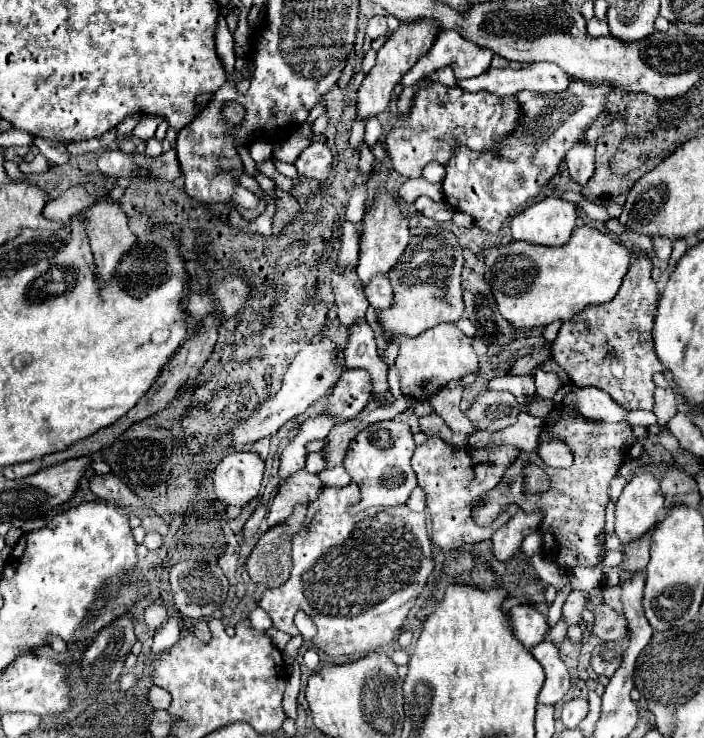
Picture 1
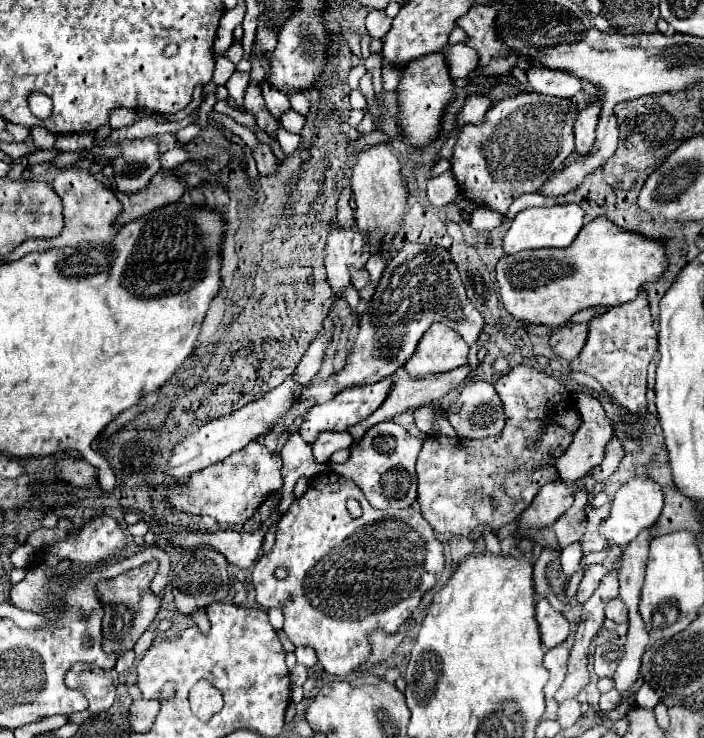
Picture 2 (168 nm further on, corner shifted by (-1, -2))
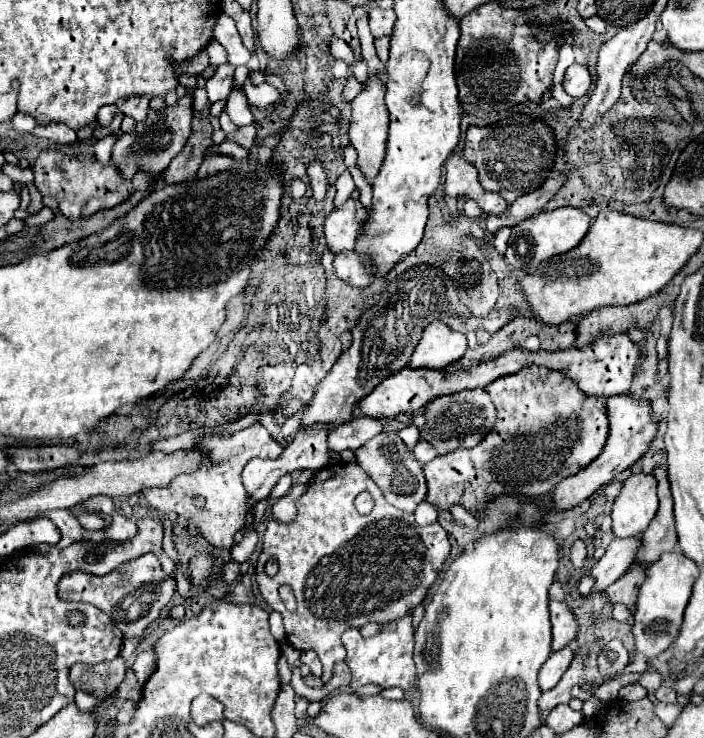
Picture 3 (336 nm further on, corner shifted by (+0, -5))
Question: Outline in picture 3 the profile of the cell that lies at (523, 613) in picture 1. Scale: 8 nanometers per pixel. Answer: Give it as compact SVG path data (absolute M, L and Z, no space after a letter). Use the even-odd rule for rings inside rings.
M550 601L550 621L552 621L552 649L560 651L578 633L576 615L562 601Z

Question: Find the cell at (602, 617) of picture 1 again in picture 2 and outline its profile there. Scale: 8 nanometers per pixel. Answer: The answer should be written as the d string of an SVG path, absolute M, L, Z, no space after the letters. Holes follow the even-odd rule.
M619 598L609 600L609 604L607 604L607 608L605 608L605 618L615 620L617 624L627 622L627 608L625 608L625 604L623 604Z

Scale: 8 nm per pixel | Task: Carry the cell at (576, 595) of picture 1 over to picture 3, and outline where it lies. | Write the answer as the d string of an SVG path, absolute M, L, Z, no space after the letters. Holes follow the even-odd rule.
M642 537L614 539L606 547L606 553L590 573L596 579L596 591L604 591L610 583L618 581L626 573L626 569L634 563L634 549L638 549L638 541L642 541Z

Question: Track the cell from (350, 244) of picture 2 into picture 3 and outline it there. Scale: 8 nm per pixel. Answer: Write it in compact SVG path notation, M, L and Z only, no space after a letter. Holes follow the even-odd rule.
M348 199L342 207L336 207L324 221L328 247L334 253L342 253L346 249L352 251L366 217L368 211L358 199Z

